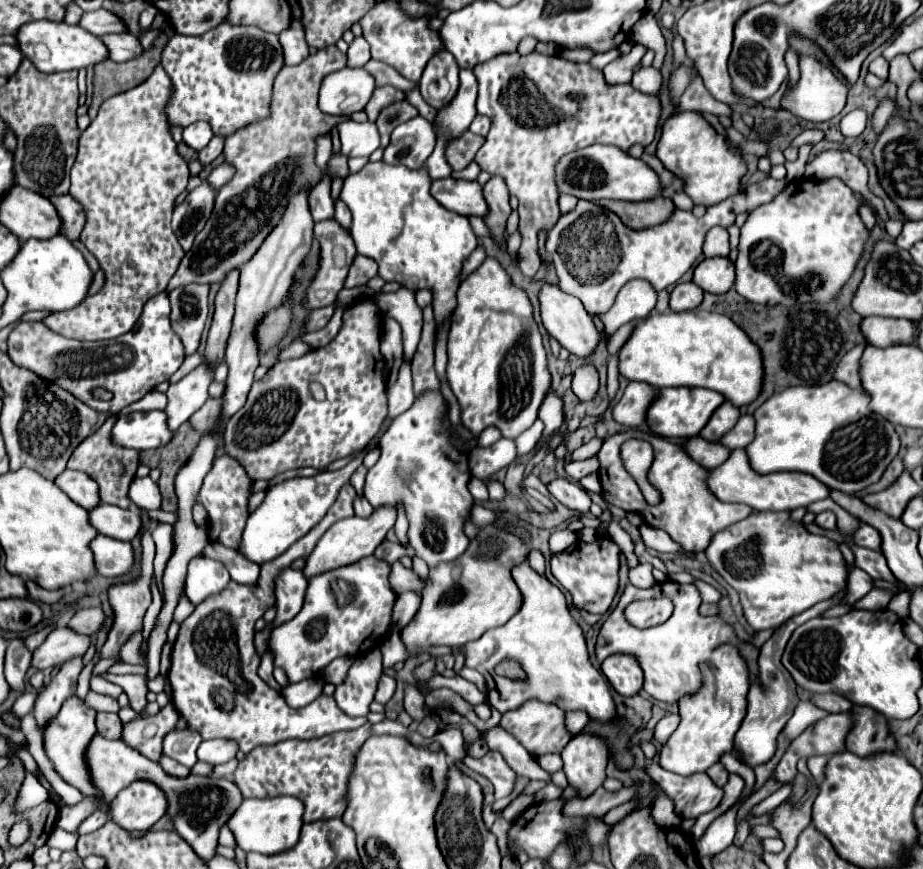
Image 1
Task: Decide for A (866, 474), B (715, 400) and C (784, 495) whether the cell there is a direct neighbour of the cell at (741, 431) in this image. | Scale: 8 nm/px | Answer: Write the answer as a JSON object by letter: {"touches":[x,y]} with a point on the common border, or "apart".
{"A":{"touches":[755,431]},"B":"apart","C":{"touches":[738,447]}}

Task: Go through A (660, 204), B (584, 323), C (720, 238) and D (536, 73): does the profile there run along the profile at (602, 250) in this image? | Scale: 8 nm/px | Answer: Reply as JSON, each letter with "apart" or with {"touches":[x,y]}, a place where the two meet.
{"A":{"touches":[627,225]},"B":{"touches":[575,297]},"C":{"touches":[706,233]},"D":{"touches":[555,223]}}

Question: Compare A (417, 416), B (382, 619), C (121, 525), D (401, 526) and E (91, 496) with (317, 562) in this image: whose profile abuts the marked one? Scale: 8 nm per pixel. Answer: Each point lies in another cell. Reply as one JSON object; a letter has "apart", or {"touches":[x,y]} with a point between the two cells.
{"A":{"touches":[385,504]},"B":{"touches":[339,566]},"C":"apart","D":{"touches":[396,517]},"E":"apart"}

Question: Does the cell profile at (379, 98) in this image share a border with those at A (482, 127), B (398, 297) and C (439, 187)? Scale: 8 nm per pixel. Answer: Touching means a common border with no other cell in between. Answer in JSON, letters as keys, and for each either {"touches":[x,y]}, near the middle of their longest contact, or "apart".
{"A":"apart","B":"apart","C":"apart"}

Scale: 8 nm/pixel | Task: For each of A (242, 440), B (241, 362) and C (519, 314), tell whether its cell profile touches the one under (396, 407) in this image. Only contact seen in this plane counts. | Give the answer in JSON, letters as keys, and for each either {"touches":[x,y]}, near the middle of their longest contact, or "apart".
{"A":{"touches":[386,405]},"B":"apart","C":"apart"}

